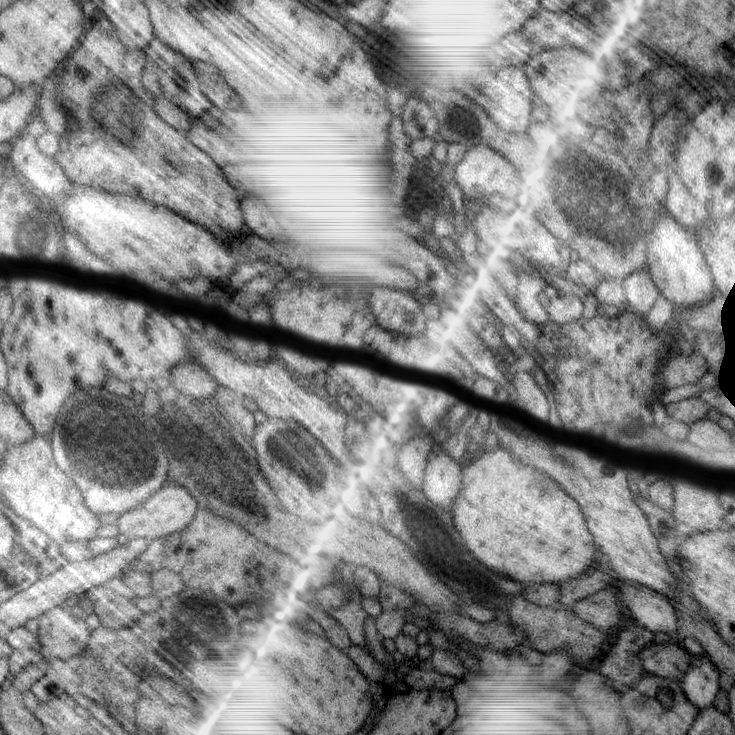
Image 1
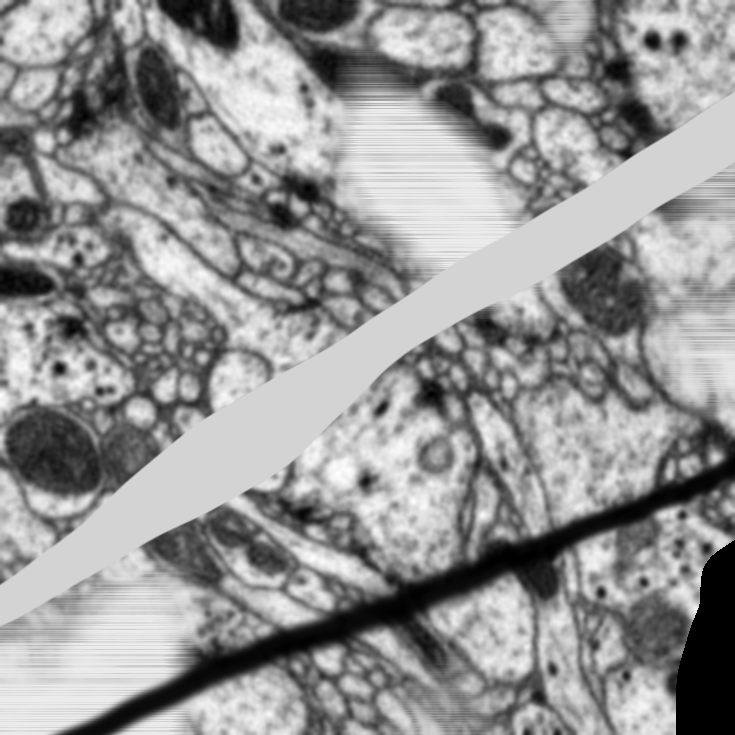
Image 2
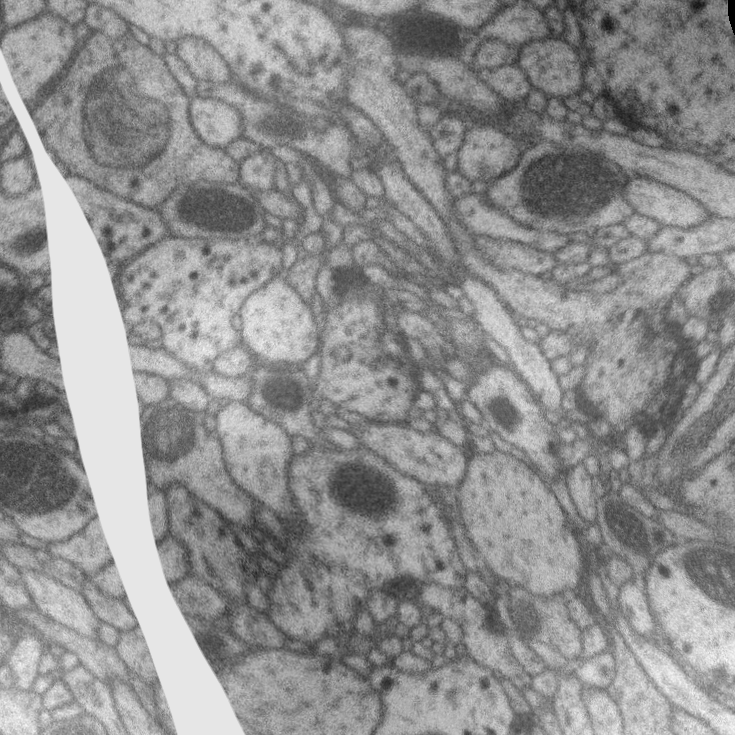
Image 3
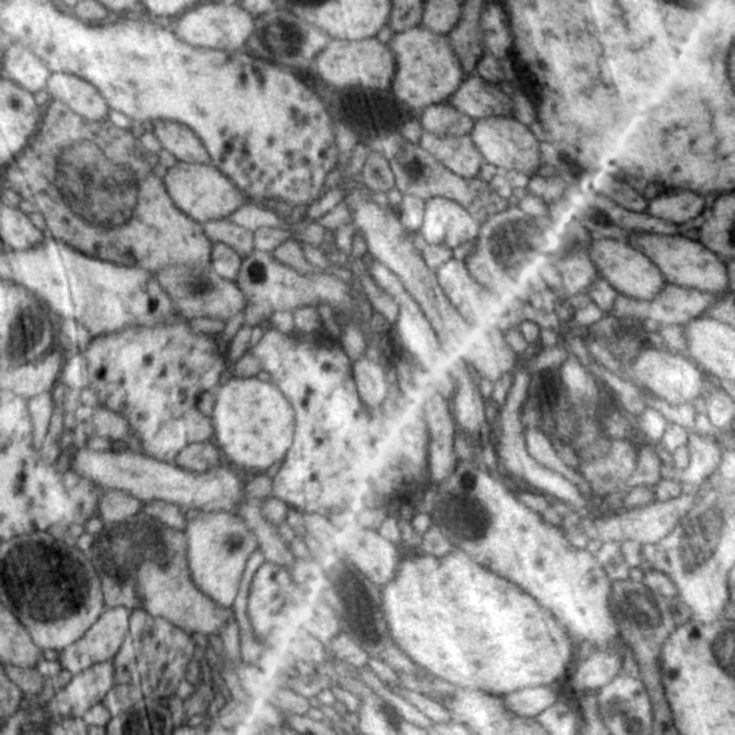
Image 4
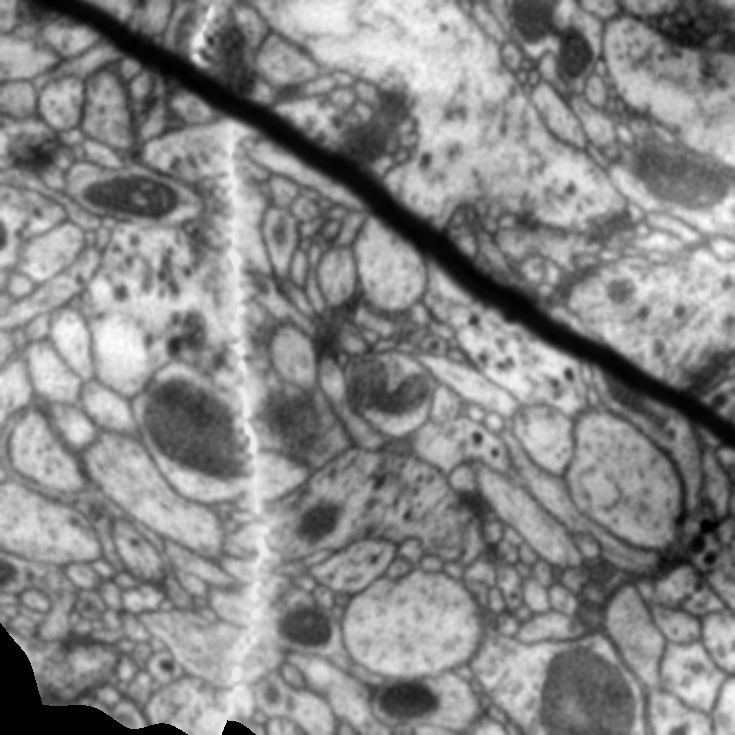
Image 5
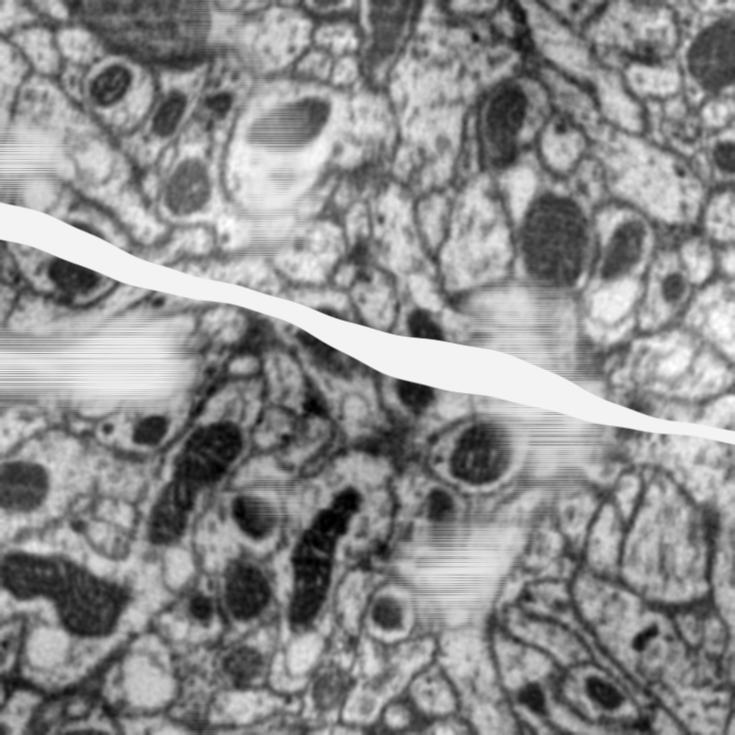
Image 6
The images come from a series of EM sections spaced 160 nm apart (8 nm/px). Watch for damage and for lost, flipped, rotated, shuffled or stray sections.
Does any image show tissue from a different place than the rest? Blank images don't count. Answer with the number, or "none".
6

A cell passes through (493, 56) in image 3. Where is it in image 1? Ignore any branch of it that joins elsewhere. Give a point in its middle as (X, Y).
(511, 50)

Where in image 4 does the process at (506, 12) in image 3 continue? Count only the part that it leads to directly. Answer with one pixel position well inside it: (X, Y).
(477, 97)

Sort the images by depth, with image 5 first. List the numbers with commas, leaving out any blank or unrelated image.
5, 2, 1, 4, 3

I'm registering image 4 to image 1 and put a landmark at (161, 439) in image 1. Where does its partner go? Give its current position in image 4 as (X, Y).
(106, 567)

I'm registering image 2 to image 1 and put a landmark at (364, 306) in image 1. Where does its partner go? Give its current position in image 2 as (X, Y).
(334, 321)

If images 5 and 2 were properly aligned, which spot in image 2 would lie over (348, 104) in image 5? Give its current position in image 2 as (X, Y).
(283, 199)

